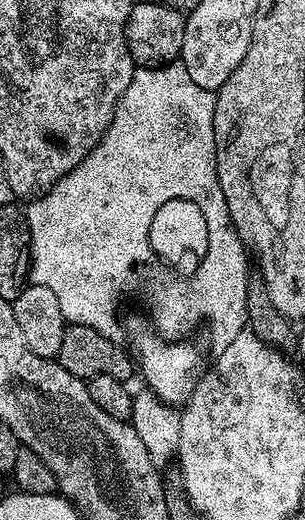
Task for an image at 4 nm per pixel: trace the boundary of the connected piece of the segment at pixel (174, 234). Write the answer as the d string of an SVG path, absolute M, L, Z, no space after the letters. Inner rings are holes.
M168 196L156 212L152 212L152 220L148 220L148 252L152 252L152 260L156 260L156 268L160 272L168 272L176 284L192 284L196 280L196 272L204 268L204 260L208 260L208 248L212 248L212 228L208 228L208 216L204 216L204 208L192 200L192 196Z

